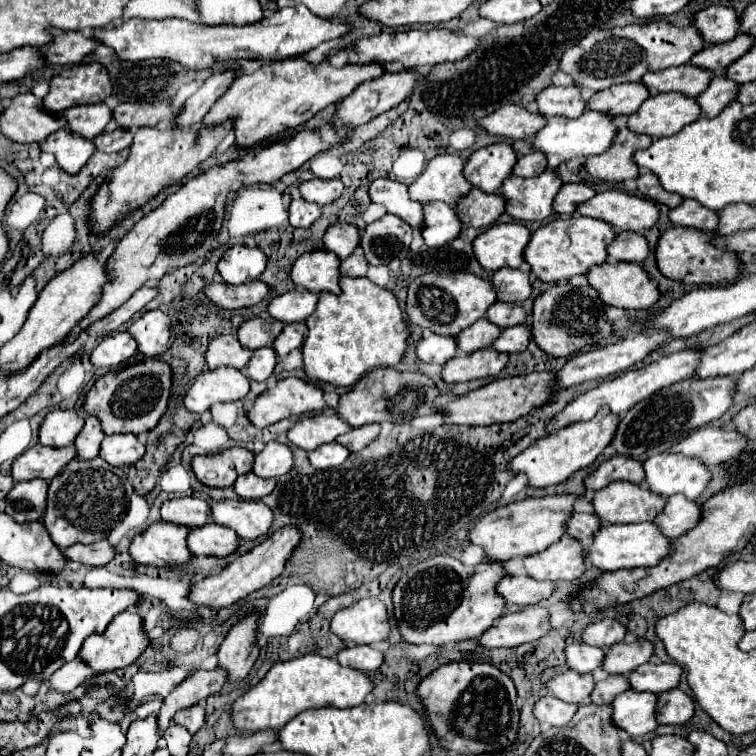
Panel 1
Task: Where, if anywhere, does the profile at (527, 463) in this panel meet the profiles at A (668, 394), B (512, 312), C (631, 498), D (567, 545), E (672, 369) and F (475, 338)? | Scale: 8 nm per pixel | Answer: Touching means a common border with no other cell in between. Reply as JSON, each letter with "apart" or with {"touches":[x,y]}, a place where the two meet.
{"A":{"touches":[615,429]},"B":"apart","C":"apart","D":"apart","E":{"touches":[592,417]},"F":"apart"}

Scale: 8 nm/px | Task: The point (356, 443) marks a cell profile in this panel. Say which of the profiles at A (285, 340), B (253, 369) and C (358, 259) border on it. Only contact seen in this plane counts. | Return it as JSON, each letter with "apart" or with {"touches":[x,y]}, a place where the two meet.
{"A":"apart","B":"apart","C":"apart"}

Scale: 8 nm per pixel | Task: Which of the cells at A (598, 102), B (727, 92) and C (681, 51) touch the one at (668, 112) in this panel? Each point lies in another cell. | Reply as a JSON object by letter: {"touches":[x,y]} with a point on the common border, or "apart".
{"A":{"touches":[640,104]},"B":{"touches":[698,106]},"C":"apart"}

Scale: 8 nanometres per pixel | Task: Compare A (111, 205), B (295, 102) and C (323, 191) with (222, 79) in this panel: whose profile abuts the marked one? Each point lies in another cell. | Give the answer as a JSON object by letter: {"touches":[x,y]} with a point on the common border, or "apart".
{"A":{"touches":[185,127]},"B":{"touches":[218,98]},"C":"apart"}

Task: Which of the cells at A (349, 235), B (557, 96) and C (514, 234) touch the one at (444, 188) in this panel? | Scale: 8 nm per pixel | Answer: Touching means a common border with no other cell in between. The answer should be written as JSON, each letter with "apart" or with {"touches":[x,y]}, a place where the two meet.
{"A":"apart","B":"apart","C":"apart"}

